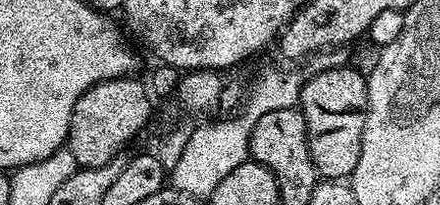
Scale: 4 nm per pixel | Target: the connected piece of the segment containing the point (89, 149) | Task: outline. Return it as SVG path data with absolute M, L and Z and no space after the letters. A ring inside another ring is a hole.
M137 77L103 81L87 89L87 93L75 101L67 140L67 150L75 157L78 168L102 167L118 158L121 150L148 125L153 106L148 89Z

